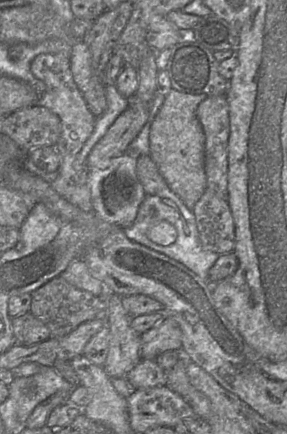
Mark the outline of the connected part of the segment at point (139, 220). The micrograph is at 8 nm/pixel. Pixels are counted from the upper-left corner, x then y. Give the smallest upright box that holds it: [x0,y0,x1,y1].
[124,187,220,286]

